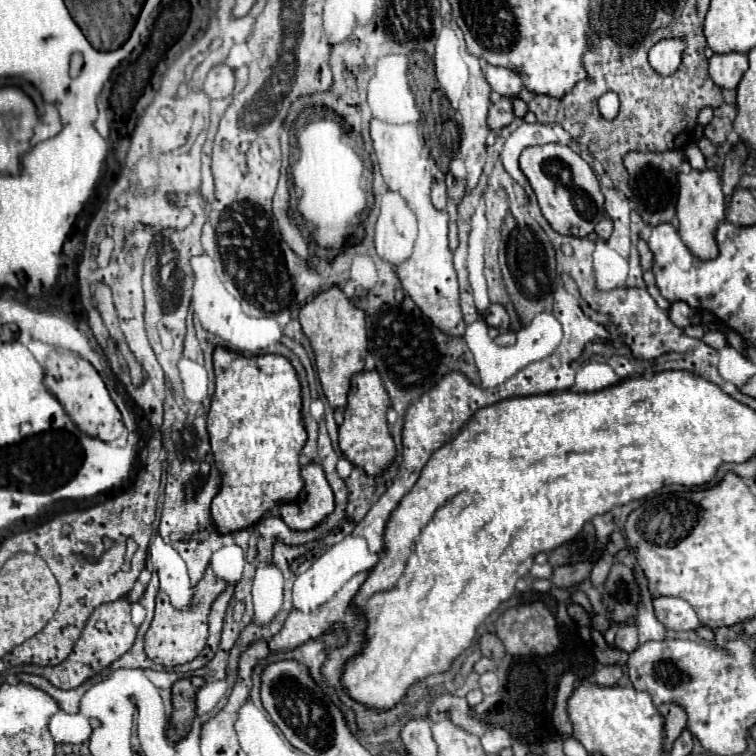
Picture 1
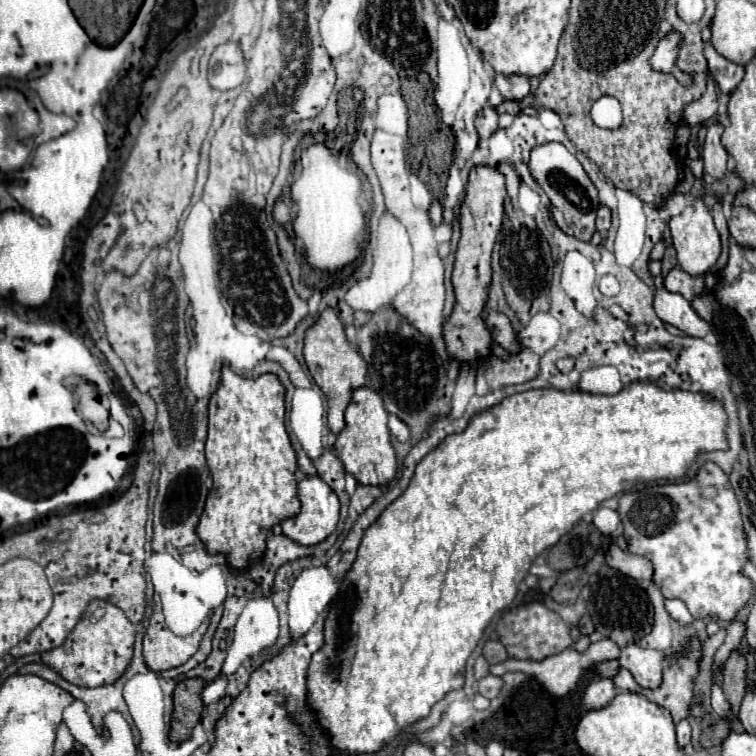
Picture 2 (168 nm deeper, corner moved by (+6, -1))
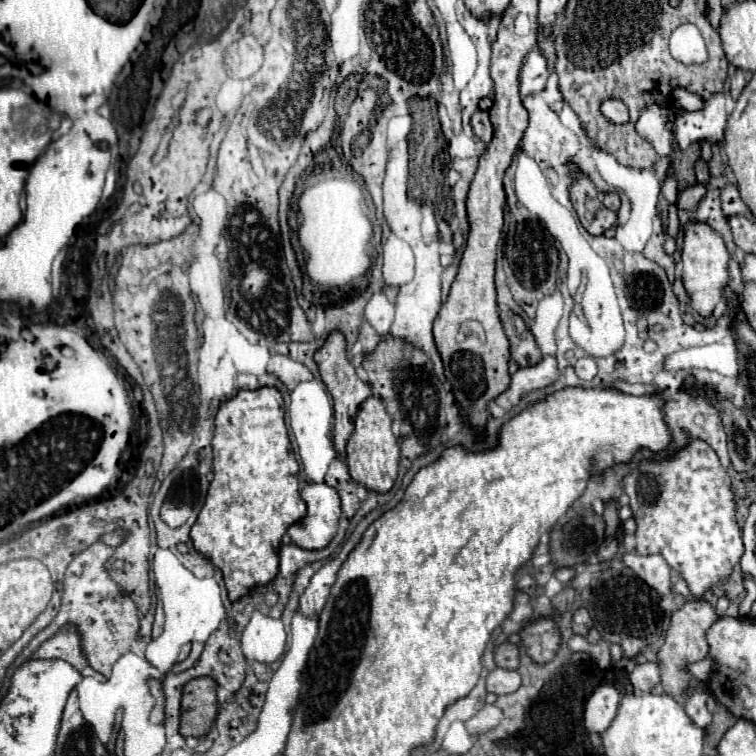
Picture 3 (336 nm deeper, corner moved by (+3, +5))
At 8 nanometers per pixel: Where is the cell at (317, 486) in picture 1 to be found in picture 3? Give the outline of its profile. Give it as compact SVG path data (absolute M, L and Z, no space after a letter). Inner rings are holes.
M307 483L301 491L301 499L307 505L307 515L291 525L289 537L301 549L323 549L337 533L341 515L339 495L325 483Z

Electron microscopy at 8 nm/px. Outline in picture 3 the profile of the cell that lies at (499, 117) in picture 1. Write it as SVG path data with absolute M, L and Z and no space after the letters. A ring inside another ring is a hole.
M477 111L473 117L471 117L471 127L473 127L473 133L479 141L483 141L485 145L491 141L493 137L493 127L491 127L491 121L489 121L489 113L487 111Z

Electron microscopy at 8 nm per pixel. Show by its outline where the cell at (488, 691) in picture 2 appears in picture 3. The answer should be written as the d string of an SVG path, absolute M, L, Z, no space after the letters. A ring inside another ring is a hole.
M493 669L489 675L487 675L487 691L495 693L495 695L507 695L507 693L513 693L517 691L521 685L521 677L517 671L511 671L511 669Z

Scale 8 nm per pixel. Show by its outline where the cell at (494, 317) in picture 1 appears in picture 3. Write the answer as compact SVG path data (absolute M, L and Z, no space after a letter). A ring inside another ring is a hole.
M503 309L501 311L501 323L503 323L507 339L511 341L511 359L519 367L537 365L543 355L541 355L541 351L535 343L533 333L525 325L525 321L517 313L513 313L509 309Z

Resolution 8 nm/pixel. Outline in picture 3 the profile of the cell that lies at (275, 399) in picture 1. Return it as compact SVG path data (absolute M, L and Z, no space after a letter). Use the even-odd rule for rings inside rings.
M273 387L259 391L239 391L237 397L221 403L215 419L213 435L213 481L207 491L205 505L191 527L191 541L197 553L209 559L223 573L229 601L237 601L249 593L251 587L269 585L279 571L279 547L287 529L301 521L307 513L299 497L299 465L291 449L285 427L283 397Z

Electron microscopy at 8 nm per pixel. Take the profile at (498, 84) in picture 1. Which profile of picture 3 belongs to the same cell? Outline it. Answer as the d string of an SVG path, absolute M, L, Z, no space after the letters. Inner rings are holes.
M539 47L533 49L525 57L519 79L521 79L521 87L519 87L521 97L537 93L537 91L541 91L545 87L545 83L549 79L549 71L547 71L547 59L545 59L545 55L543 55L543 51Z

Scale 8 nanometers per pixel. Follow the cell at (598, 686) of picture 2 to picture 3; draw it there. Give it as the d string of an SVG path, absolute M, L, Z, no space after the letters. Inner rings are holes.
M601 685L585 703L585 729L587 733L603 733L617 715L621 695L613 685Z

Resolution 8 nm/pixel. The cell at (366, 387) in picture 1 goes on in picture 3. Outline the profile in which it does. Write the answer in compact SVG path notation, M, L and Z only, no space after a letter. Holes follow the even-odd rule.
M369 397L361 403L355 417L355 431L347 443L345 463L353 481L365 485L369 491L387 493L395 485L399 471L399 443L391 431L391 417L379 397Z

